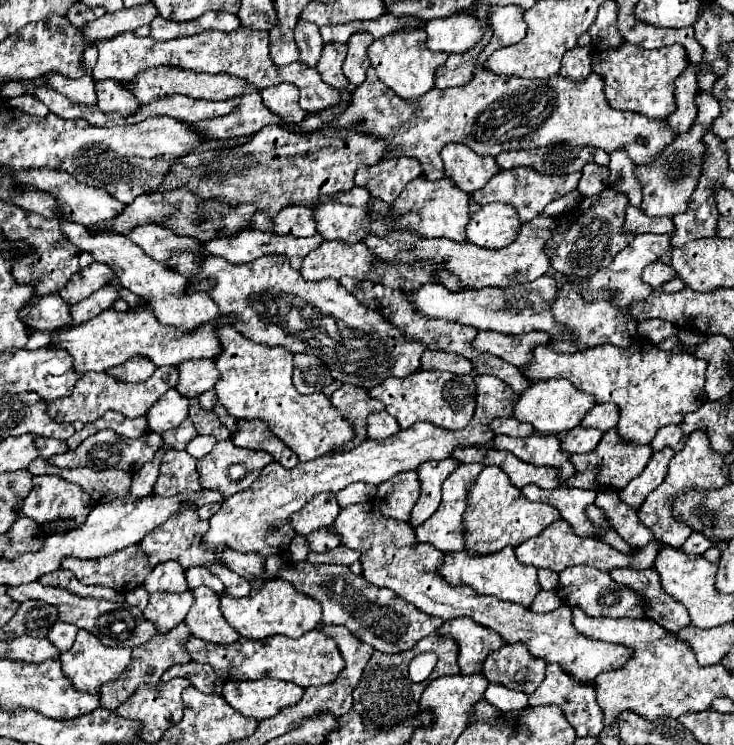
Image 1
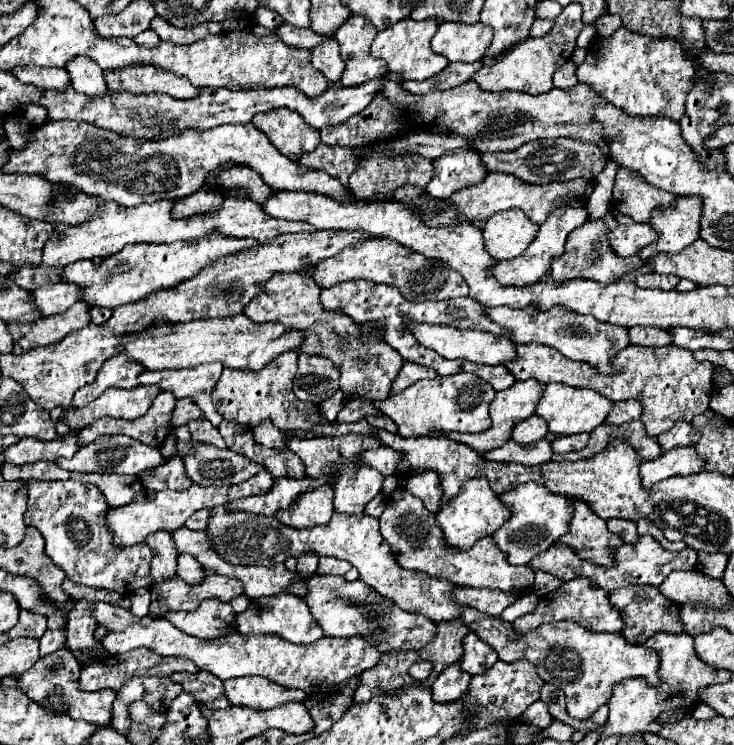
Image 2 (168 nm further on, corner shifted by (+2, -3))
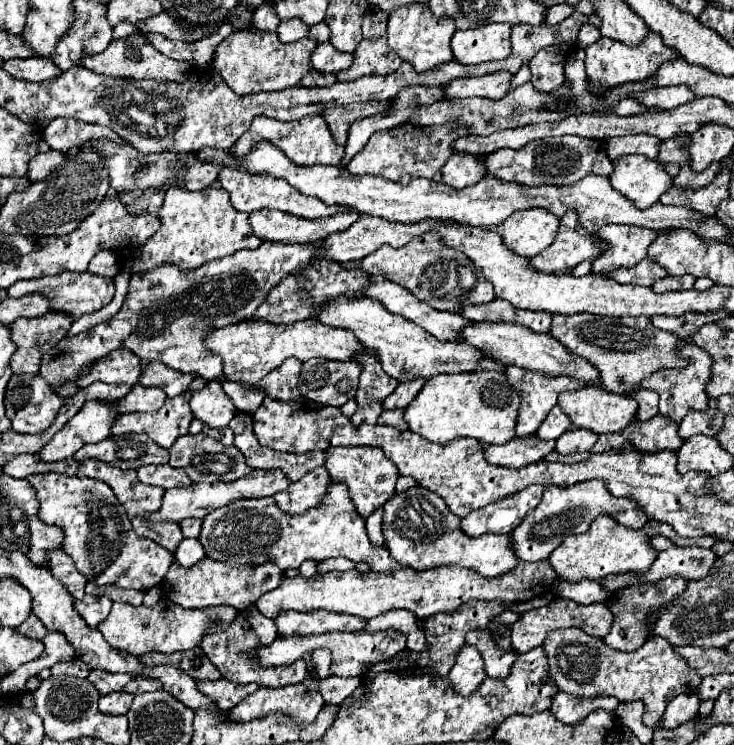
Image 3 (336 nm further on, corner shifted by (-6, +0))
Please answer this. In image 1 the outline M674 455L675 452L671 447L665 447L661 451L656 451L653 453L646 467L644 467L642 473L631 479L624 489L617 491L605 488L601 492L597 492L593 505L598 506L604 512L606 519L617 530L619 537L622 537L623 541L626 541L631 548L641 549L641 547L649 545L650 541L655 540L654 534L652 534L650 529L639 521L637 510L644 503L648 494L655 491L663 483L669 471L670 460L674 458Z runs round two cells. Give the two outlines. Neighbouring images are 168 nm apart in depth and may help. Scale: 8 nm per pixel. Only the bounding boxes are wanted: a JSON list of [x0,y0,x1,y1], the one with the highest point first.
[[618,447,675,510],[593,488,655,549]]

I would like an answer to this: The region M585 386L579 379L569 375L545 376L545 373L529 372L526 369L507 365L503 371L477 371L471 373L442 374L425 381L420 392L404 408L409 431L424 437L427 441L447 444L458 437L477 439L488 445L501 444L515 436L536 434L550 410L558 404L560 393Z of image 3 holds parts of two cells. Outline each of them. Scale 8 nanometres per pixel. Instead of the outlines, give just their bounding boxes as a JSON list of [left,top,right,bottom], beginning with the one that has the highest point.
[[504,365,585,437],[404,371,521,445]]

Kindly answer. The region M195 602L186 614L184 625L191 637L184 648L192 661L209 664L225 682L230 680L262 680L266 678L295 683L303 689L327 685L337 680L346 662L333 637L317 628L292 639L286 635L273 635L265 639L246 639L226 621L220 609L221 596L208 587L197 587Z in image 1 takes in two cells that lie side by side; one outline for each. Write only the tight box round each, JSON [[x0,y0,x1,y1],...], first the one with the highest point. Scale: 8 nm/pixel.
[[183,586,241,645],[184,628,346,689]]

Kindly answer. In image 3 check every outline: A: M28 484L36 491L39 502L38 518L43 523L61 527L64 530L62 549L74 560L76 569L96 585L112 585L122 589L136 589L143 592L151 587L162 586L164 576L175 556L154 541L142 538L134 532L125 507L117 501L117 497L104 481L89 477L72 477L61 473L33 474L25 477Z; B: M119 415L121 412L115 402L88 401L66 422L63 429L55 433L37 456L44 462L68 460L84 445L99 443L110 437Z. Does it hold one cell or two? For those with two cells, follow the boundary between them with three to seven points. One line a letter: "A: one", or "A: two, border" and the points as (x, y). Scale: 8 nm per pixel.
A: one
B: one

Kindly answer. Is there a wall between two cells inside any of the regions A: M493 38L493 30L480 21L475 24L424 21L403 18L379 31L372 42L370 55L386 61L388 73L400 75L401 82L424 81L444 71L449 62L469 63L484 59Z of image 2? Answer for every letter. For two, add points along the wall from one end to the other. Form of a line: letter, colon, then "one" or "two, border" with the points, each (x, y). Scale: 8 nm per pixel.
A: two, border (439, 24), (429, 44), (434, 51), (443, 55), (449, 61)

